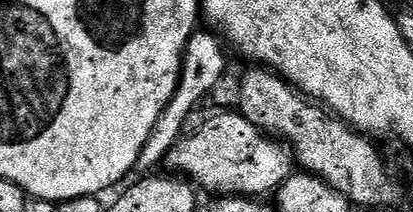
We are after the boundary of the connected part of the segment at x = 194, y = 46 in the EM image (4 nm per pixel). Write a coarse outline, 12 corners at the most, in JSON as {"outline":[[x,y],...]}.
{"outline":[[195,30],[182,76],[140,153],[153,172],[183,138],[194,106],[221,81],[227,48]]}

